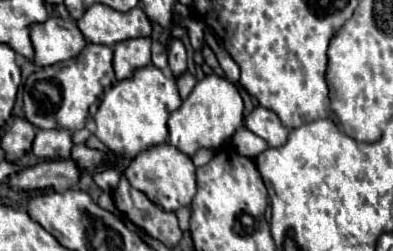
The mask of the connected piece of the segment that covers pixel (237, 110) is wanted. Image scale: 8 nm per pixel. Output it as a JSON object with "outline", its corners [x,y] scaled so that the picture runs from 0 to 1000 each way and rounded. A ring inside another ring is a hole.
{"outline":[[[532,295],[496,335],[481,390],[430,470],[430,574],[466,614],[491,622],[506,590],[552,590],[618,502],[618,390],[608,359],[567,303]]]}

